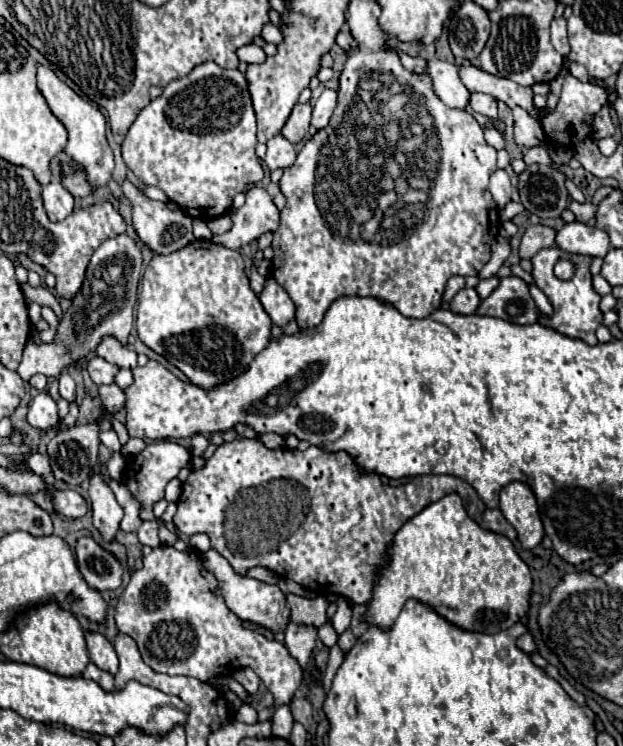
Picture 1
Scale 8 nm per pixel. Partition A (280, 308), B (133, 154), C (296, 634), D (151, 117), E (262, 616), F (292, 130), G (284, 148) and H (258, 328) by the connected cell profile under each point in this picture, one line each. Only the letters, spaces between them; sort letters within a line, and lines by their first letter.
A
B D
C
E
F
G
H

